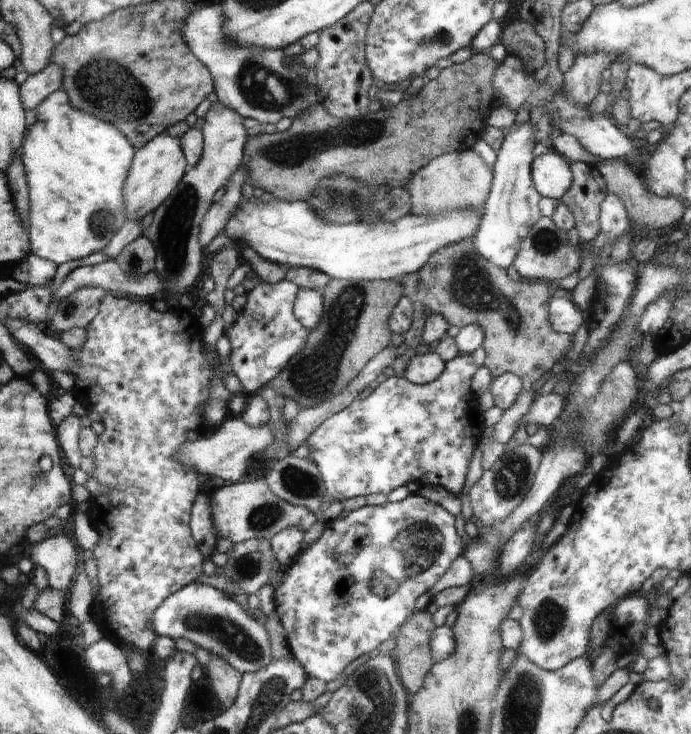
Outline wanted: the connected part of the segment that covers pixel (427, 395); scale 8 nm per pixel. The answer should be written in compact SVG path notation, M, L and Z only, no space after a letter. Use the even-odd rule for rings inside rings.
M458 354L453 360L450 360L446 364L444 372L442 372L442 375L437 380L424 385L410 383L406 381L405 377L398 378L397 376L390 376L388 379L383 378L374 385L374 391L368 398L364 398L364 400L361 398L354 400L352 404L344 408L341 412L326 418L326 420L318 426L318 429L313 434L310 434L306 444L308 445L308 451L310 451L309 458L316 466L325 486L325 492L330 495L332 502L344 502L352 498L358 498L358 496L368 497L374 494L388 495L388 493L398 487L405 486L408 482L427 486L442 486L447 491L458 496L462 491L466 476L469 472L469 463L474 450L473 446L476 446L476 444L480 445L482 436L484 436L484 430L486 430L484 413L479 410L479 404L477 402L478 396L473 394L470 387L472 377L479 368L471 355Z

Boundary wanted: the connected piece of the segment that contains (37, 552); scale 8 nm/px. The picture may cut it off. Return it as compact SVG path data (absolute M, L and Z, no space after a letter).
M57 534L36 544L30 554L32 562L46 570L48 584L52 589L66 588L64 592L68 593L76 567L82 565L75 541L64 534Z

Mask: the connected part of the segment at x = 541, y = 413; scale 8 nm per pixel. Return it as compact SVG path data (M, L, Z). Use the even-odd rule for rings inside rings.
M553 391L546 396L538 396L530 408L530 411L524 419L522 424L527 423L538 424L539 427L550 429L556 420L561 416L565 406L566 398L564 394L556 394Z

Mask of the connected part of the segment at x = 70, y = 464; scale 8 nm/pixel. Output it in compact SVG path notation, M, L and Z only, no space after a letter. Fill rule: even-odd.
M70 414L57 428L57 442L69 472L80 469L82 452L79 448L81 417Z

